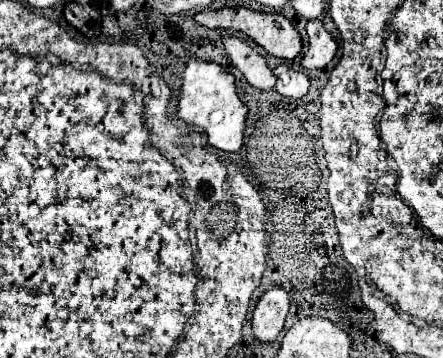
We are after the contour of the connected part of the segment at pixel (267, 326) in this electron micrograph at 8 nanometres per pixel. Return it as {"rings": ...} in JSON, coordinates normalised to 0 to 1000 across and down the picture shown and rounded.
{"rings":[[[612,799],[603,816],[594,816],[567,894],[576,944],[585,944],[589,955],[616,955],[639,922],[652,860],[657,832],[643,804]]]}

